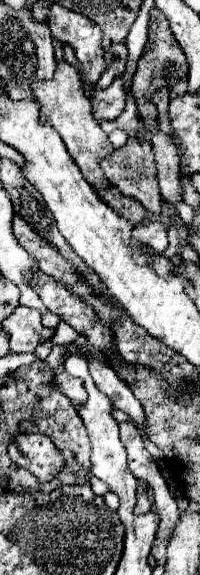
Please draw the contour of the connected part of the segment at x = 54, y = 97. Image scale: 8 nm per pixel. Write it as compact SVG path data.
M64 59L56 63L56 73L52 77L52 81L44 81L40 85L32 85L34 87L34 97L36 101L40 101L42 105L42 115L40 119L46 123L50 123L58 135L62 137L70 157L76 161L76 165L80 167L80 171L84 173L86 181L96 189L104 189L106 185L106 179L104 179L104 173L98 165L98 161L102 157L108 157L114 147L112 143L108 141L108 135L100 129L100 125L94 121L92 117L92 107L90 107L90 101L88 97L84 97L84 87L82 87L82 81L80 81L80 73L76 67L72 67L70 63L66 63Z

